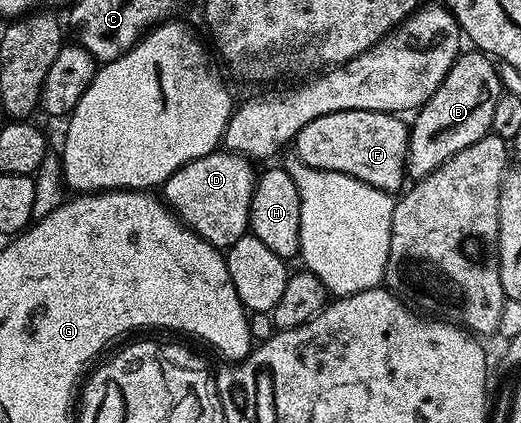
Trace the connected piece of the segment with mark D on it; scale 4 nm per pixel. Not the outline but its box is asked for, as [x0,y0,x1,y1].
[161,149,257,249]

